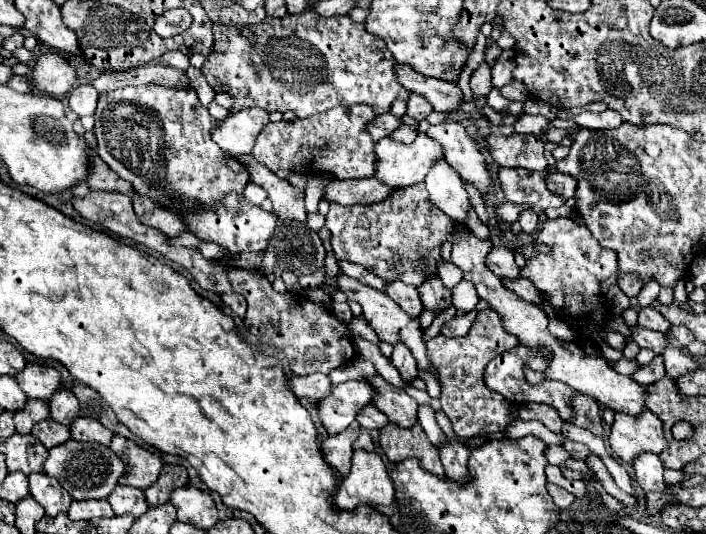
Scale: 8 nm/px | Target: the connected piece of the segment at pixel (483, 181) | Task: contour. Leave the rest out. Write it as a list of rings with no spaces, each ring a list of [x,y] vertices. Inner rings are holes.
[[[459,122],[435,124],[427,130],[427,136],[441,144],[445,160],[453,168],[457,168],[457,172],[461,172],[463,180],[475,184],[481,192],[489,192],[491,180],[485,166],[485,158],[479,154],[473,138]]]

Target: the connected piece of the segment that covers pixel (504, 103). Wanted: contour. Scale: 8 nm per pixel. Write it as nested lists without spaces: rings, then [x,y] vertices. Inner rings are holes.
[[[493,88],[493,90],[487,94],[487,104],[489,104],[493,110],[497,110],[497,112],[501,112],[501,110],[511,110],[511,114],[519,114],[519,104],[517,104],[517,102],[509,102],[507,98],[503,98],[497,88]]]

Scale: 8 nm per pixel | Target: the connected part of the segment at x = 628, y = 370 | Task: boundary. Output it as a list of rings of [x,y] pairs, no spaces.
[[[622,357],[619,361],[612,365],[612,368],[620,373],[620,374],[627,374],[627,376],[631,376],[635,370],[637,370],[637,360],[636,359],[626,359]]]

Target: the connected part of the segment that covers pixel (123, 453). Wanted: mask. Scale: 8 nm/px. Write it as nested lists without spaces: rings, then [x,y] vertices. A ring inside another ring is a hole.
[[[115,436],[109,444],[109,448],[123,460],[125,464],[125,482],[135,488],[149,488],[153,484],[163,468],[163,460],[135,444],[133,440],[127,440],[123,436]]]

